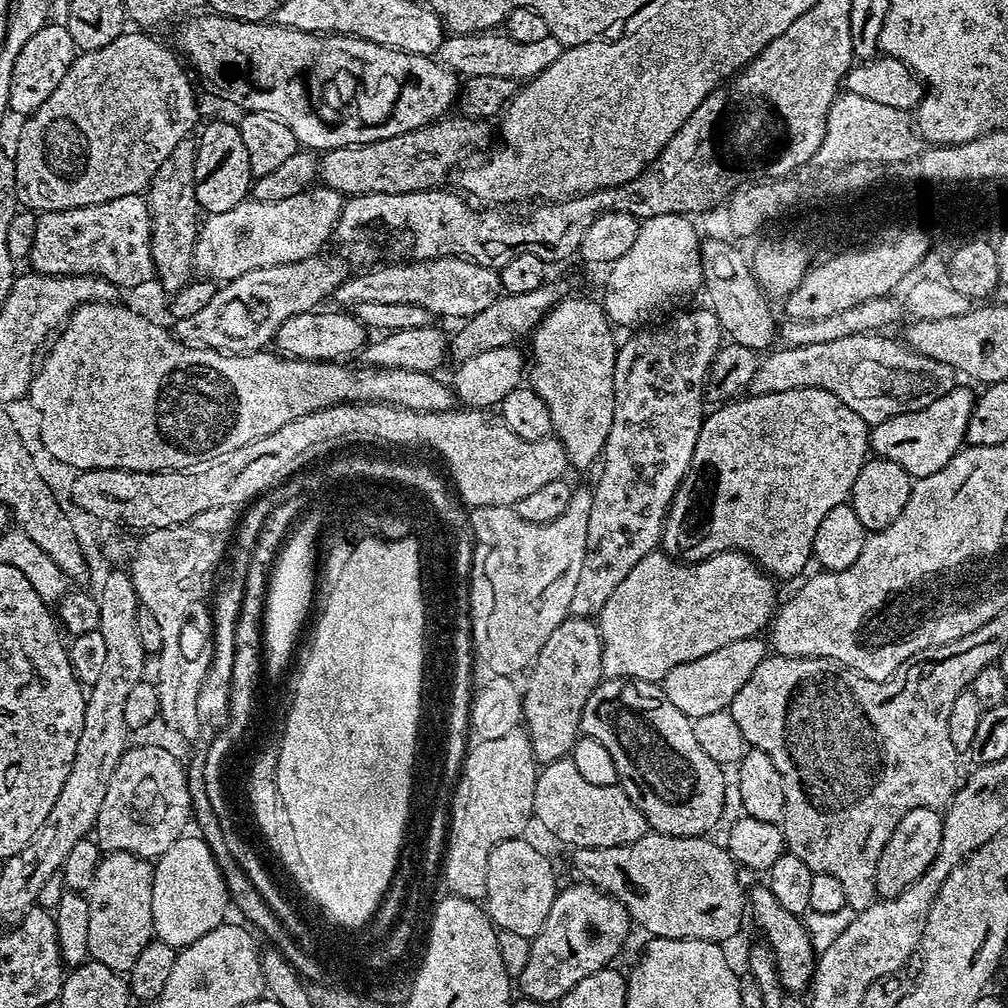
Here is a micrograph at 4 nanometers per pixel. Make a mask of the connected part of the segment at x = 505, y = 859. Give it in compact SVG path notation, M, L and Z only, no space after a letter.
M524 838L507 840L494 846L486 874L486 911L499 931L511 930L513 934L531 938L542 930L550 906L554 906L558 883L551 862L526 841Z

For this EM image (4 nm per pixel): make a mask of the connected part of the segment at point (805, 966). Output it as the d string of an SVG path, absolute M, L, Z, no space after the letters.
M760 886L753 892L749 891L746 900L750 905L750 920L760 927L765 940L763 943L774 958L781 986L792 994L803 993L803 988L805 991L811 985L818 959L817 950L805 928L805 921L799 916L790 914L790 910L783 909L778 903L778 898L774 898L774 894L766 886Z

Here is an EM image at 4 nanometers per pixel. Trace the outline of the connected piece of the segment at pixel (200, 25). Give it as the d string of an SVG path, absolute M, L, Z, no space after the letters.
M192 14L187 17L183 21L185 22L184 25L181 26L180 29L176 32L176 40L178 43L180 43L179 51L183 53L183 55L186 57L188 55L187 63L191 65L193 64L194 67L196 67L196 72L198 75L201 76L202 79L205 80L206 83L209 84L210 87L213 88L214 91L217 92L218 95L221 96L224 100L229 100L232 104L237 104L238 107L240 107L240 110L252 110L255 109L258 105L259 111L265 112L266 114L270 114L271 116L277 116L279 120L282 122L286 122L286 126L290 126L294 130L294 138L296 139L297 145L301 149L309 149L309 150L315 150L317 153L323 154L326 152L329 152L331 148L349 148L350 146L354 146L355 144L369 144L370 142L378 142L379 140L385 140L386 138L394 138L398 134L406 134L410 130L414 130L415 128L421 128L422 125L427 124L429 122L435 122L441 117L445 115L444 112L447 110L448 107L455 105L458 100L458 77L456 73L451 72L449 68L445 68L443 64L440 63L439 59L430 57L430 56L412 56L408 52L398 52L394 48L387 48L386 46L382 46L381 44L375 44L374 42L368 41L367 44L356 44L356 52L348 52L348 60L344 60L344 56L340 56L340 60L336 60L336 53L341 53L343 51L343 45L344 45L344 36L343 35L337 35L337 34L317 34L315 32L303 32L300 29L292 29L292 28L284 28L282 25L277 24L275 22L261 22L258 20L235 20L234 18L230 18L227 16L227 14L220 14L220 16L196 16L200 14Z

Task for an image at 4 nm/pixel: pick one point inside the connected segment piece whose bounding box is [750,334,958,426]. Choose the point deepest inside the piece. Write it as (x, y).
(879, 378)

